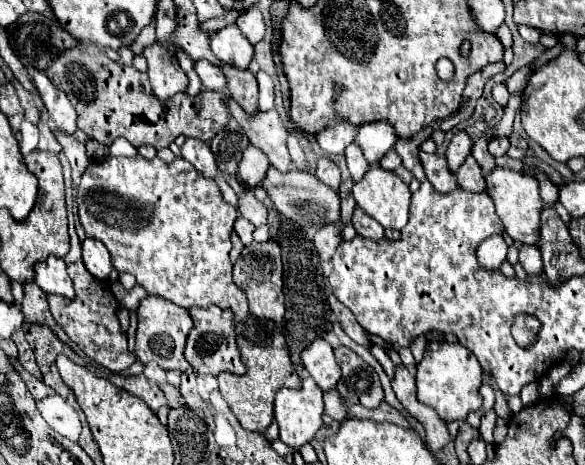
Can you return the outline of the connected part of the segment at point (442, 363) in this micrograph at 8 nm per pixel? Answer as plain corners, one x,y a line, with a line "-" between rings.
430,341
422,361
418,363
416,387
418,399
424,405
432,407
444,421
464,421
470,411
476,411
482,405
482,367
478,359
468,349
464,349
464,345

